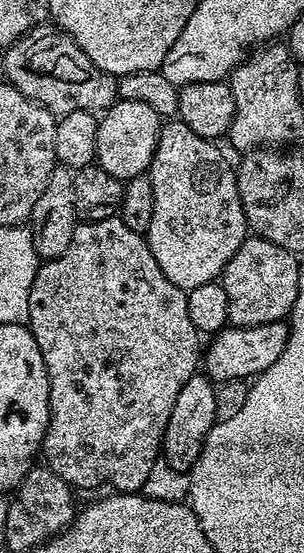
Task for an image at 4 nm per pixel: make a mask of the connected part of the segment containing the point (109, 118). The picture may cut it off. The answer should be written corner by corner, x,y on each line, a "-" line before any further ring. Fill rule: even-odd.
131,99
112,102
99,118
95,162
102,170
109,172
109,176
124,180
147,174
157,148
160,125
160,115
149,104

